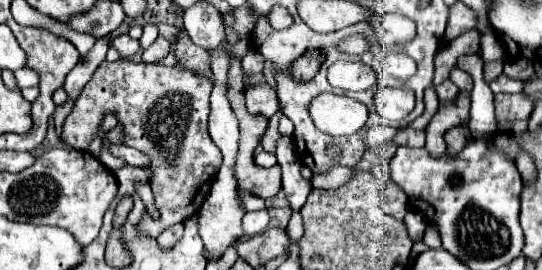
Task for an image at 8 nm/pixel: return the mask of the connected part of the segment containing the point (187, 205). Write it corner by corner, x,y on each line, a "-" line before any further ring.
127,34
113,38
111,48
119,52
119,60
105,60
99,64
81,96
75,100
75,108
63,124
61,140
69,148
85,151
94,135
101,132
103,116
113,114
117,118
123,128
123,142
141,150
151,160
151,164
143,168
151,170
151,188
159,218
153,218
145,210
137,230
141,236
157,238
165,228
185,222
191,214
199,212
221,166
223,156
211,142
207,130
209,94
213,86
207,78
195,76
181,66
169,68
163,64
131,62
131,56
139,50
139,42

